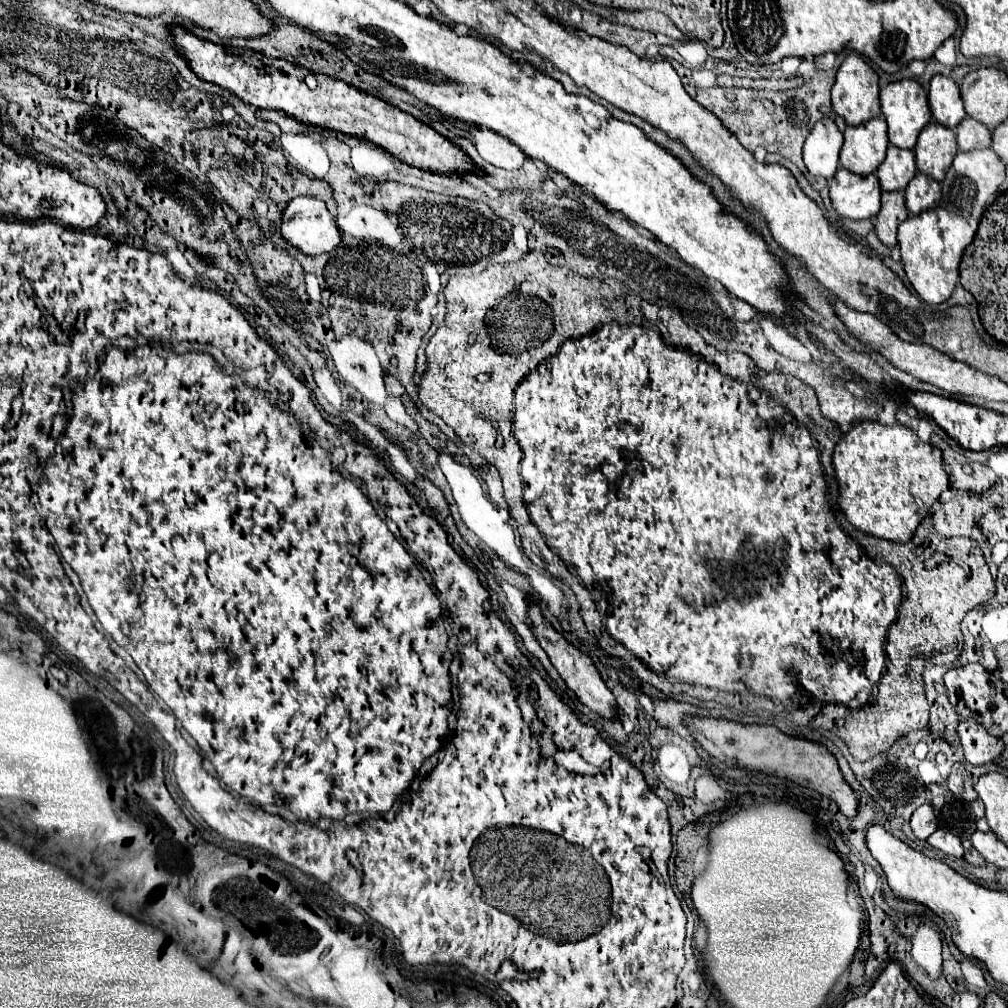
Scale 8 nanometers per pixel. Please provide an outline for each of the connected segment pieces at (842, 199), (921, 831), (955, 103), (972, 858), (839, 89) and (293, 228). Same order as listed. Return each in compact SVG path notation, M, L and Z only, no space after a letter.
M839 168L829 182L831 204L841 218L869 220L881 206L881 186L875 174L857 176Z
M923 804L919 806L913 816L911 816L911 830L913 834L919 838L919 840L927 840L935 828L937 828L937 822L935 822L935 814L933 814L933 808L931 804Z
M941 74L933 76L931 80L929 106L931 106L933 118L951 130L957 128L959 122L967 116L963 108L959 86L951 78L941 76Z
M963 840L963 850L965 850L965 856L963 856L963 858L965 858L969 864L973 864L973 866L985 866L985 864L987 864L987 862L969 846L969 840Z
M849 54L837 70L837 80L831 90L833 110L847 122L847 124L863 124L867 120L881 116L879 106L879 76L873 72L871 66L857 54Z
M293 198L283 210L283 238L307 256L331 252L341 242L341 232L327 206L317 198Z

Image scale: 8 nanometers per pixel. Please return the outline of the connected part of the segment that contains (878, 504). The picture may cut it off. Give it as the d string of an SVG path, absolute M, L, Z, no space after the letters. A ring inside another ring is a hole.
M875 420L857 422L835 446L833 468L839 484L839 508L845 518L861 532L891 540L891 542L909 542L919 522L927 516L931 504L939 494L949 486L949 476L941 466L941 452L927 442L921 442L915 432L901 424L883 426Z

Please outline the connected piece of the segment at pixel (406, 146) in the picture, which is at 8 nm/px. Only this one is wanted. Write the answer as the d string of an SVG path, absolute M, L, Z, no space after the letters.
M173 28L171 34L183 58L189 62L191 70L201 80L213 82L225 90L231 90L237 98L241 98L243 102L255 108L283 110L287 116L303 124L329 128L347 136L355 136L359 140L373 142L385 148L387 152L391 152L397 160L437 176L459 176L459 178L465 174L483 176L477 164L461 148L457 148L457 144L443 138L429 124L417 120L415 116L375 96L359 92L337 78L309 72L285 60L265 58L259 52L253 52L247 48L219 46L219 44L201 40L185 32L183 28Z

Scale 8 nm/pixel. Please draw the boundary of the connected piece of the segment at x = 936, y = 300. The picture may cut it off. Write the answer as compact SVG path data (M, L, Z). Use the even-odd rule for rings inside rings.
M933 208L917 216L909 216L898 228L897 241L901 248L901 262L907 272L907 278L919 298L937 306L953 294L959 280L959 262L963 250L973 242L975 232L969 222L957 214L951 214L943 208Z

